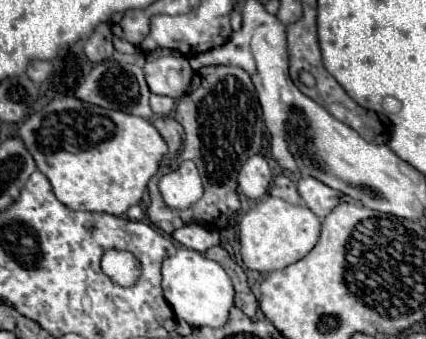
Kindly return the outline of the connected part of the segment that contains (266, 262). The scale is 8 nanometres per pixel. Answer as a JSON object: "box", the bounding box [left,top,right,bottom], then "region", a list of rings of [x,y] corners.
{"box":[240,196,320,272],"region":[[[264,196],[258,202],[254,202],[254,206],[240,220],[240,254],[242,254],[244,264],[250,270],[274,272],[274,270],[286,268],[286,266],[298,262],[300,258],[304,258],[316,246],[318,236],[320,236],[320,218],[312,210],[308,210],[308,206],[304,206],[304,204],[294,206],[294,204],[288,204],[286,200],[280,200],[274,196]]]}

